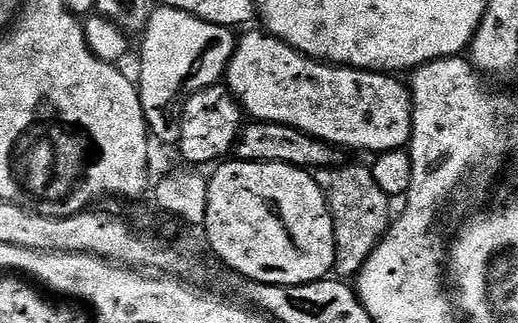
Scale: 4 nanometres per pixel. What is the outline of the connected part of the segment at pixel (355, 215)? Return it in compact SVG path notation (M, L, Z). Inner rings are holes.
M342 162L331 168L318 168L312 178L325 195L329 213L333 219L335 234L336 275L341 278L353 278L361 271L367 258L377 249L377 243L385 236L391 223L389 204L391 198L379 190L373 177L372 167Z

